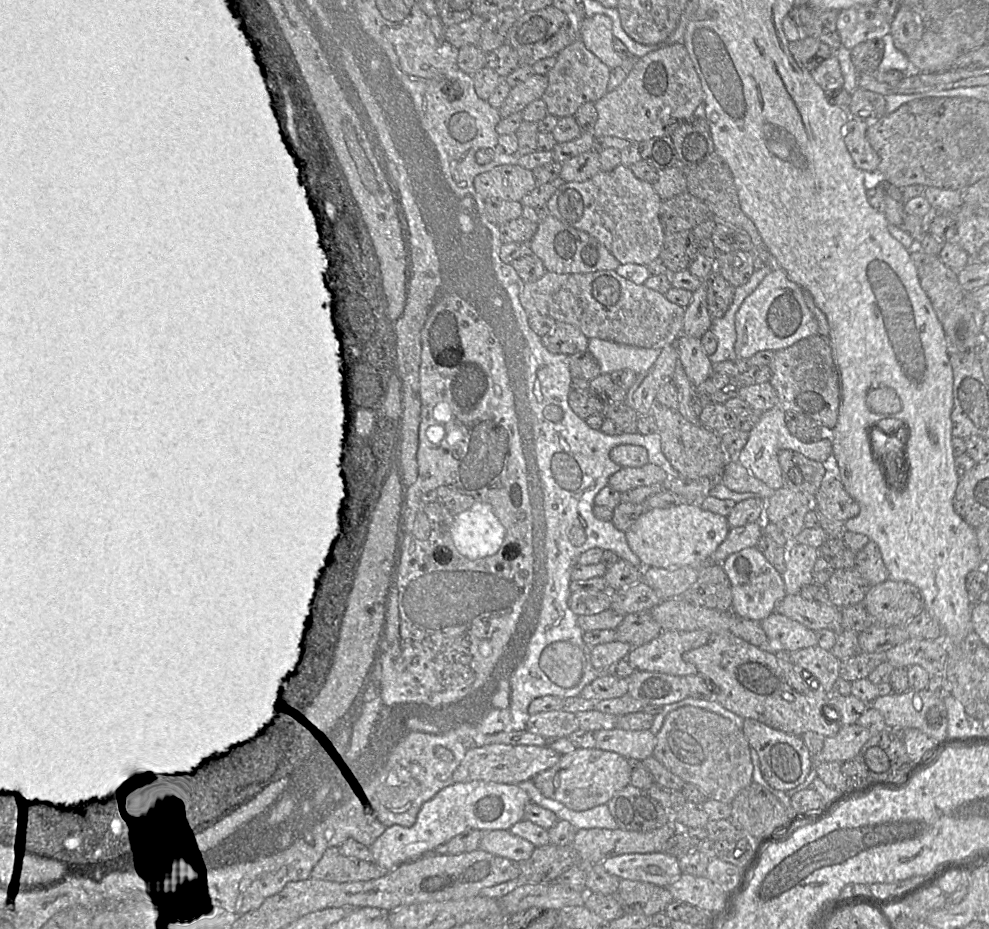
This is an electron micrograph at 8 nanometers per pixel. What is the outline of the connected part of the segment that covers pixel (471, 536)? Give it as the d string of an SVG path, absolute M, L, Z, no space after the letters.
M476 503L456 516L451 538L457 551L470 560L491 556L500 548L505 529L489 504Z

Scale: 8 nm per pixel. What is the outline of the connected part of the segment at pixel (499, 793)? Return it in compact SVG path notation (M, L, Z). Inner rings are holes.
M478 780L453 783L423 804L413 826L387 827L370 846L373 862L390 871L426 854L442 851L450 839L466 830L509 830L524 819L524 808L529 802L527 792L516 784Z

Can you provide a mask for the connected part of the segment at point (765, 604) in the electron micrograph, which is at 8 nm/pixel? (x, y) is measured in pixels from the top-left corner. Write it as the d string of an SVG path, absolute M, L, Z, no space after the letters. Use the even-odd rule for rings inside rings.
M757 547L743 549L722 562L732 585L731 611L741 618L761 622L771 615L778 602L786 596L782 575L766 560Z

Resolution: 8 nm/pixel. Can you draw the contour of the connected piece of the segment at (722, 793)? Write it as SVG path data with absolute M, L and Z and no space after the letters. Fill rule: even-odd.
M683 706L671 711L656 734L653 756L685 783L698 787L707 797L731 804L752 781L750 746L740 727L713 712Z

